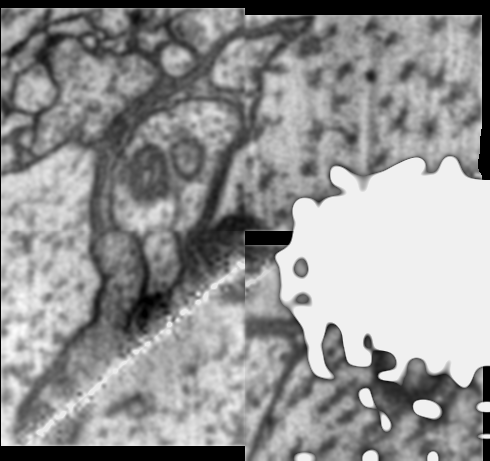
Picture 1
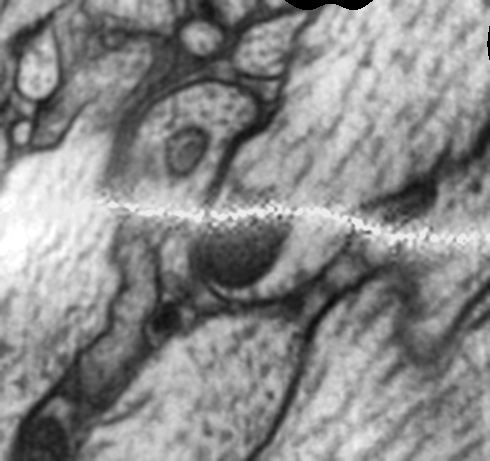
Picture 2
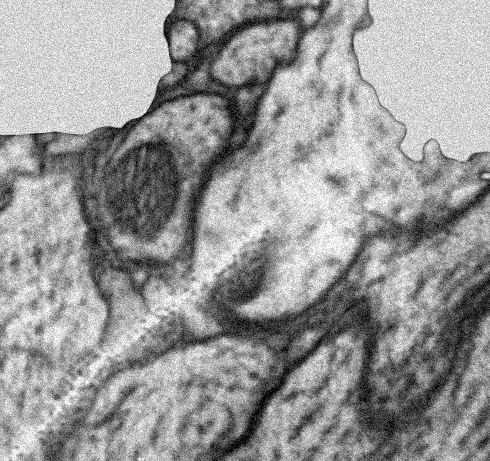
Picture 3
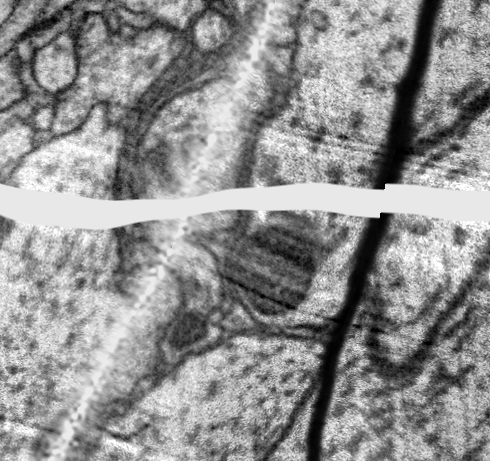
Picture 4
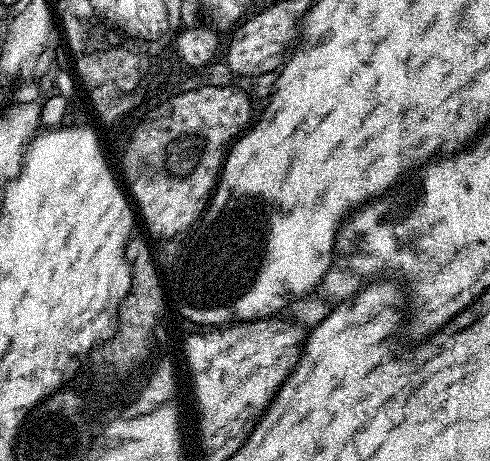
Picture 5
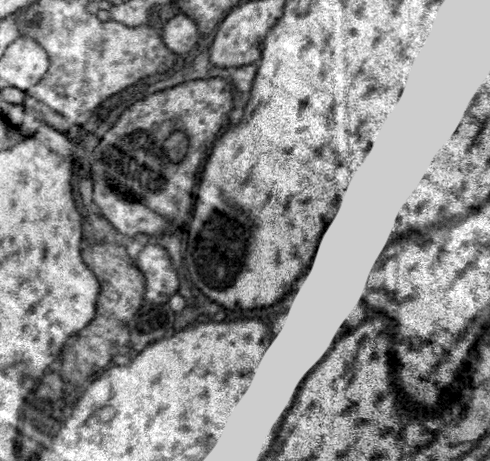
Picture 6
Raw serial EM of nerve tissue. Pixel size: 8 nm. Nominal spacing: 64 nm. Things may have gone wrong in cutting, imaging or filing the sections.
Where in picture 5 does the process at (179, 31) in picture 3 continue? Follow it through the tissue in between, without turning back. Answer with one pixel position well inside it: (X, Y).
(198, 48)

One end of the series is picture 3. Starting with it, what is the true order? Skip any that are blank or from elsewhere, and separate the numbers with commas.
3, 6, 1, 4, 2, 5

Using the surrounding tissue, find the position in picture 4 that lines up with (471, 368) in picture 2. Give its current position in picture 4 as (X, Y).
(444, 374)

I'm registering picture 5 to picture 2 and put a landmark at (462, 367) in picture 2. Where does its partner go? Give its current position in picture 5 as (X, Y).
(437, 365)

